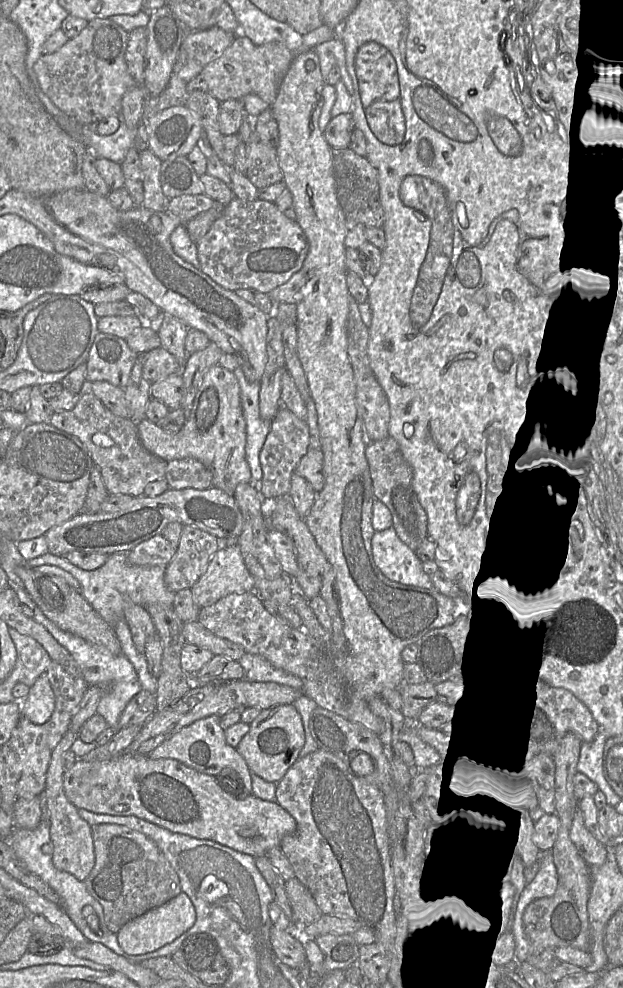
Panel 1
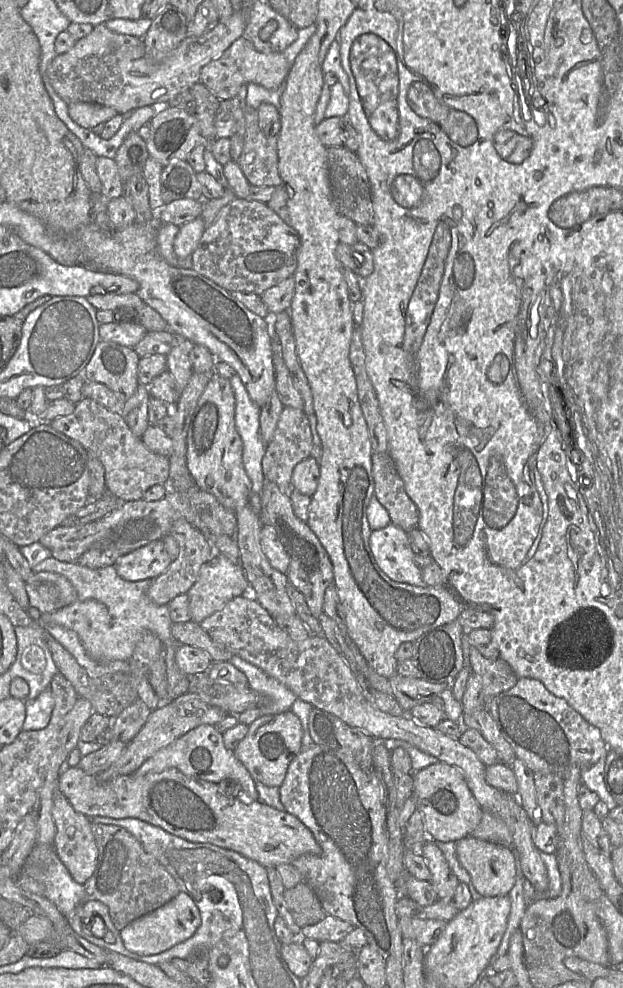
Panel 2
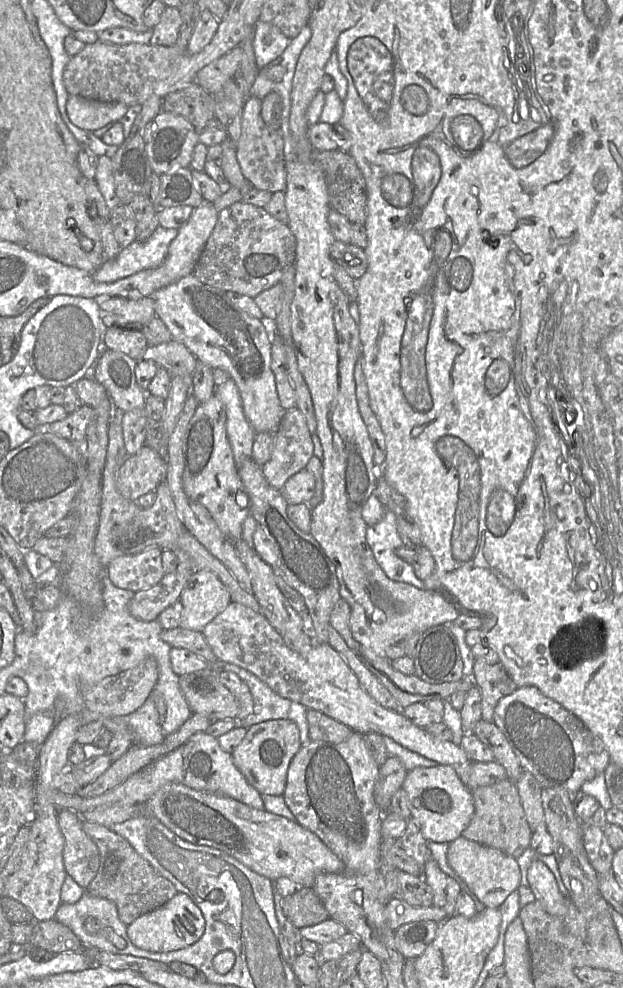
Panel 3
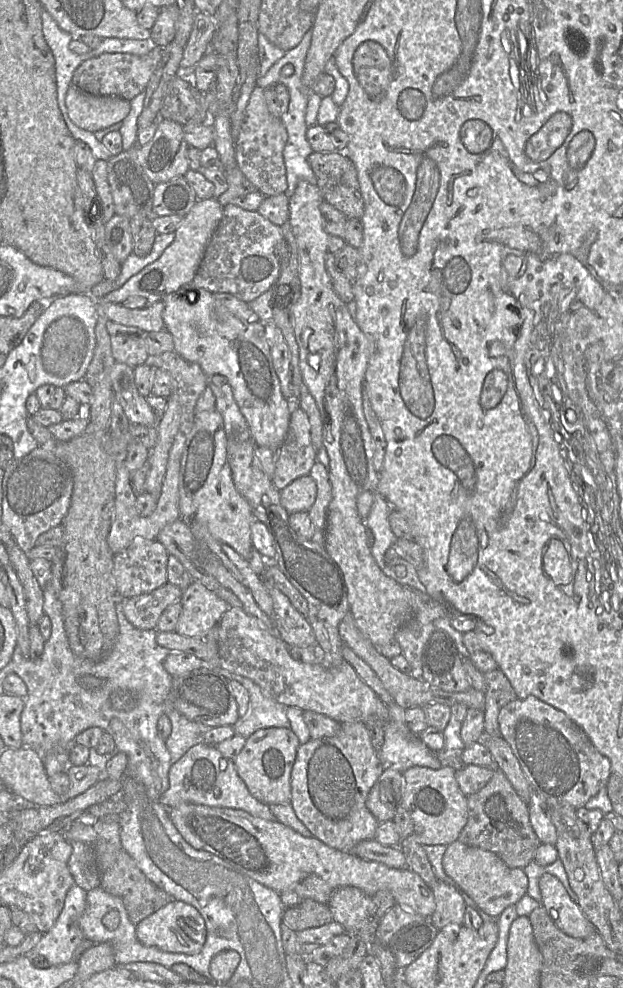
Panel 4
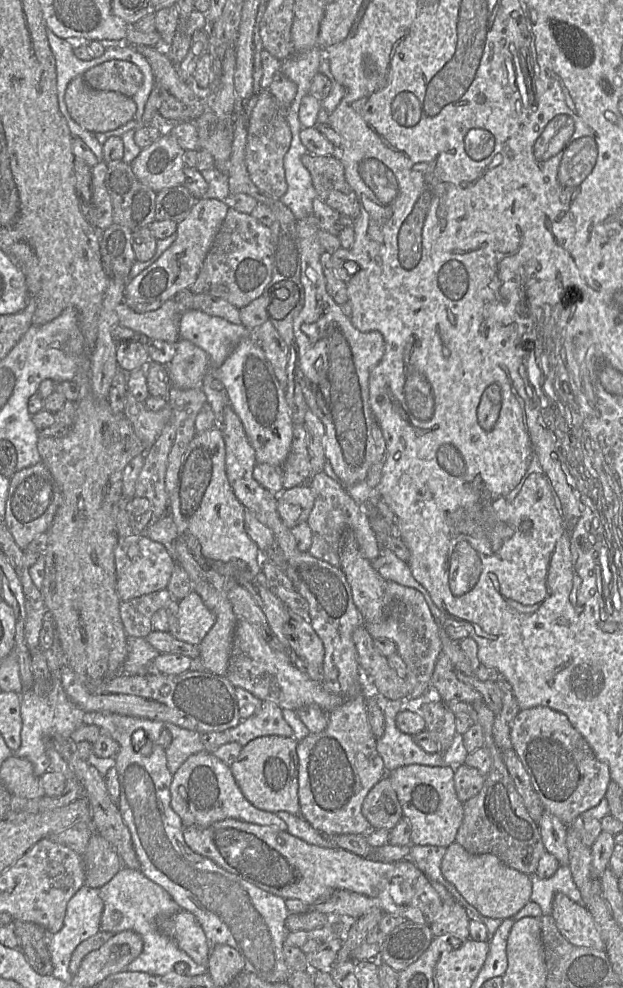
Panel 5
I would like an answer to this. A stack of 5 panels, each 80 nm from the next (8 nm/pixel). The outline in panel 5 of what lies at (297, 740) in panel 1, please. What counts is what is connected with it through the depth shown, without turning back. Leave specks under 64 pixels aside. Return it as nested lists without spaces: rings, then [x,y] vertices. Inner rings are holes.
[[[263,736],[244,746],[231,765],[233,777],[243,795],[256,808],[277,813],[289,812],[301,816],[298,798],[298,741],[292,737]]]

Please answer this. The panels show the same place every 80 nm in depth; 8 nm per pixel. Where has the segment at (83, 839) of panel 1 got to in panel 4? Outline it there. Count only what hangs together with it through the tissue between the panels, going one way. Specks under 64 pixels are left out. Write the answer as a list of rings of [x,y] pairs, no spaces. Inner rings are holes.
[[[72,841],[72,853],[68,868],[75,884],[89,891],[100,885],[100,869],[94,854],[93,845]]]

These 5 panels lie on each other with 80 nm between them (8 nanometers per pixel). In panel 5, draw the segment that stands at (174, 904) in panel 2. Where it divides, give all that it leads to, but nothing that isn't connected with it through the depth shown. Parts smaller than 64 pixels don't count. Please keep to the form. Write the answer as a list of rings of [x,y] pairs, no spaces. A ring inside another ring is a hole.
[[[181,909],[171,917],[161,917],[157,923],[161,932],[173,938],[182,951],[208,970],[210,947],[203,928],[191,912]]]

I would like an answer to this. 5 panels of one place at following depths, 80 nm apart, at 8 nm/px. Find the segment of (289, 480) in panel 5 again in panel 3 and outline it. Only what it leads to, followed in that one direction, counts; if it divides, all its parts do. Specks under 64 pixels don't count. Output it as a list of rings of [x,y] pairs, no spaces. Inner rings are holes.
[[[297,407],[286,410],[273,438],[271,458],[262,466],[265,478],[282,492],[287,480],[306,468],[313,456],[313,439],[304,415]]]

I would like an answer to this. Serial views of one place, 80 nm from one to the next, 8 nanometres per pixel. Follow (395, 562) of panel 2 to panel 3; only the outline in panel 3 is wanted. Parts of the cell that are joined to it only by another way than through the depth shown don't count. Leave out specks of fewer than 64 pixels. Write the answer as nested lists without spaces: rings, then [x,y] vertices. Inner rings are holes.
[[[386,510],[380,522],[367,527],[367,543],[389,579],[425,589],[424,582],[415,575],[412,564],[396,554],[397,549],[403,546],[397,531],[397,517],[394,512]]]

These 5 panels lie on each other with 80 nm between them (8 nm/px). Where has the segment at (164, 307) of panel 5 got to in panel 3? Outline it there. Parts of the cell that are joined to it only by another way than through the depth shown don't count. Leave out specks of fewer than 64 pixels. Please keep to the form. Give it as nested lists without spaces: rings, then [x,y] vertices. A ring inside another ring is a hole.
[[[114,297],[100,302],[99,307],[103,313],[121,316],[136,326],[142,326],[157,316],[151,297],[142,297],[138,300]]]

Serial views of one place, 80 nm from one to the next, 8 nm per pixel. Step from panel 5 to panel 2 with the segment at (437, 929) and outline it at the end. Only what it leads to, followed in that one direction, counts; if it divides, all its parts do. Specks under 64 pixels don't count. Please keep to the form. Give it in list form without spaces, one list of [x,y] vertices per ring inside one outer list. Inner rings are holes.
[[[428,837],[420,854],[428,865],[431,873],[430,883],[434,886],[439,899],[453,899],[459,880],[435,841]]]

